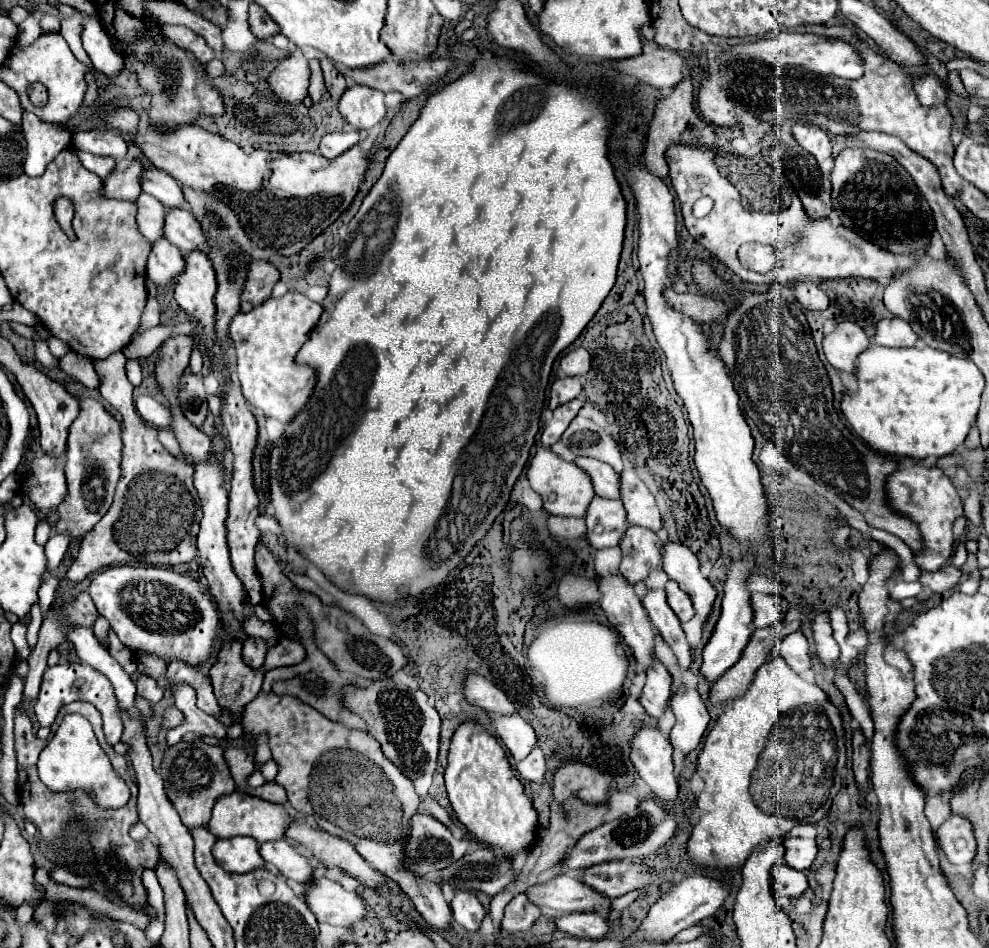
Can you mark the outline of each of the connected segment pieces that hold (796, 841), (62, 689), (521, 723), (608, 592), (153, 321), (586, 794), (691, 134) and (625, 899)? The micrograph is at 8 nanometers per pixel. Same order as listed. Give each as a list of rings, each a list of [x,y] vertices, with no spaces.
[[[786,838],[786,862],[796,870],[808,870],[816,858],[816,842],[806,838]]]
[[[60,662],[52,668],[48,668],[42,676],[42,686],[40,686],[40,694],[36,698],[38,702],[34,704],[34,714],[40,726],[52,726],[58,710],[74,700],[86,700],[90,704],[94,704],[98,708],[98,712],[102,714],[104,720],[104,734],[106,734],[106,742],[108,744],[116,744],[122,736],[122,720],[118,716],[118,708],[116,708],[116,696],[112,692],[112,684],[110,680],[100,674],[94,668],[88,668],[86,664],[78,664],[78,662]]]
[[[488,712],[488,716],[490,716],[498,736],[506,744],[506,748],[512,752],[512,756],[516,760],[526,758],[530,754],[530,750],[536,746],[536,734],[534,734],[532,726],[518,714],[496,716],[496,714]]]
[[[600,578],[598,582],[600,588],[600,606],[606,612],[608,622],[618,630],[618,634],[622,636],[622,640],[632,648],[634,658],[638,662],[638,672],[646,672],[652,662],[654,662],[654,630],[652,624],[648,620],[648,614],[640,602],[640,598],[634,594],[632,584],[628,584],[624,578]]]
[[[148,280],[148,306],[142,314],[142,324],[140,324],[140,330],[136,332],[136,336],[140,332],[144,332],[146,328],[150,326],[158,326],[160,324],[160,306],[158,306],[158,300],[156,300],[156,288],[154,284]]]
[[[566,762],[554,776],[552,796],[564,806],[568,798],[580,798],[584,804],[606,804],[612,778],[580,762]]]
[[[682,80],[672,94],[664,96],[658,106],[656,106],[656,114],[654,120],[650,124],[650,132],[648,132],[648,144],[646,144],[646,152],[644,152],[644,162],[646,168],[654,172],[654,176],[658,176],[660,180],[670,180],[668,174],[668,164],[666,164],[666,150],[672,144],[686,144],[686,146],[698,146],[698,148],[714,148],[714,140],[716,140],[716,132],[712,128],[712,124],[702,122],[702,118],[698,116],[698,112],[694,110],[694,94],[692,94],[692,82],[690,80]]]
[[[634,890],[624,896],[620,896],[612,900],[611,912],[607,915],[608,920],[613,922],[616,919],[619,919],[622,911],[634,902],[642,892],[642,890]]]

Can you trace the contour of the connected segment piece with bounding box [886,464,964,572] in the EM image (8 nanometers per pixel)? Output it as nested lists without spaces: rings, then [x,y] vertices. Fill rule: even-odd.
[[[914,464],[908,468],[900,468],[892,476],[888,476],[886,492],[890,506],[896,512],[902,512],[906,518],[910,518],[914,524],[918,524],[922,532],[924,554],[914,558],[916,564],[924,570],[940,570],[952,556],[952,524],[956,518],[964,514],[962,498],[958,490],[952,486],[950,478],[940,468],[924,468],[920,464]]]

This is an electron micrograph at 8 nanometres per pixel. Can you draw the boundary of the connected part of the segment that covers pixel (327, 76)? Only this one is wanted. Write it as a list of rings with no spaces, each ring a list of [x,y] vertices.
[[[322,58],[322,60],[320,60],[320,66],[322,66],[326,90],[330,92],[330,96],[332,96],[334,100],[338,100],[338,98],[344,94],[344,90],[346,90],[346,80],[344,80],[344,76],[334,68],[334,64],[332,64],[328,58]]]

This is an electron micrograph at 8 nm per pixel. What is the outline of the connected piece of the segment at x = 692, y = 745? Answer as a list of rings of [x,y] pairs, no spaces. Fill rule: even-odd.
[[[682,688],[672,700],[670,706],[676,716],[676,724],[670,732],[670,744],[682,754],[690,754],[698,748],[706,726],[708,726],[708,710],[700,700],[700,694],[694,688]]]

